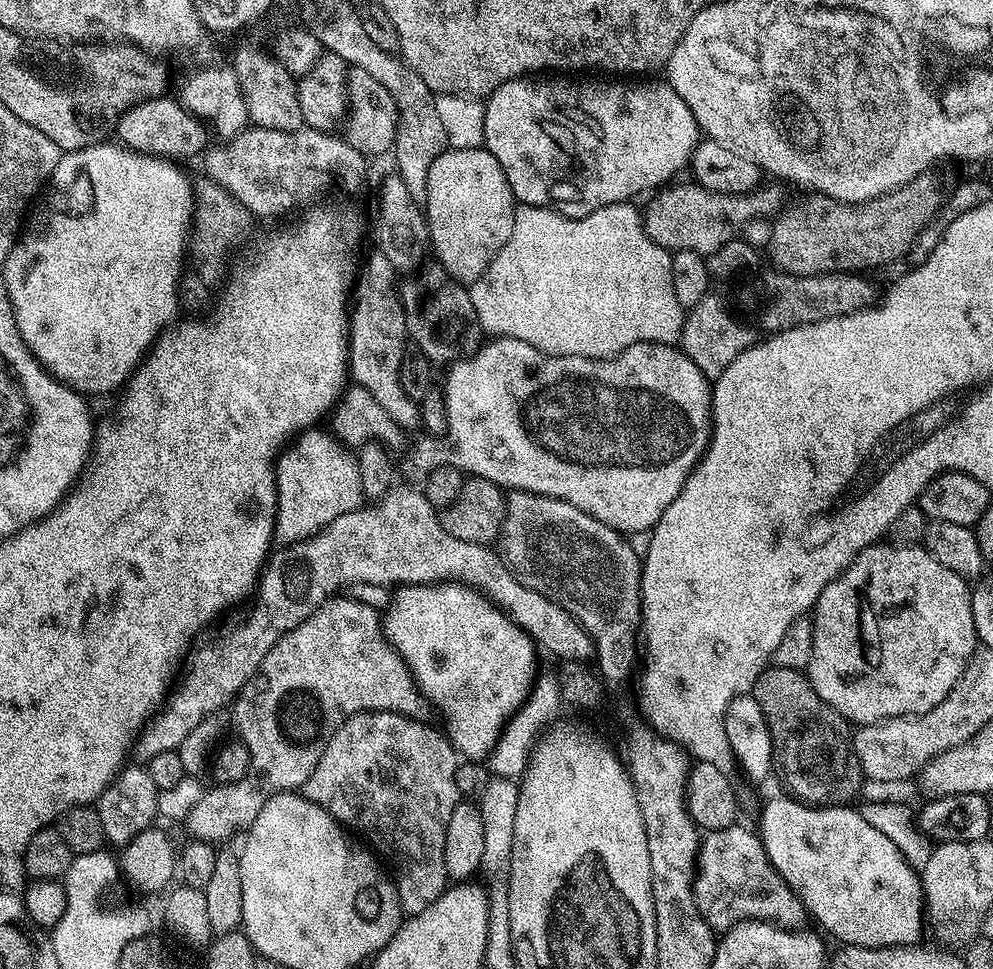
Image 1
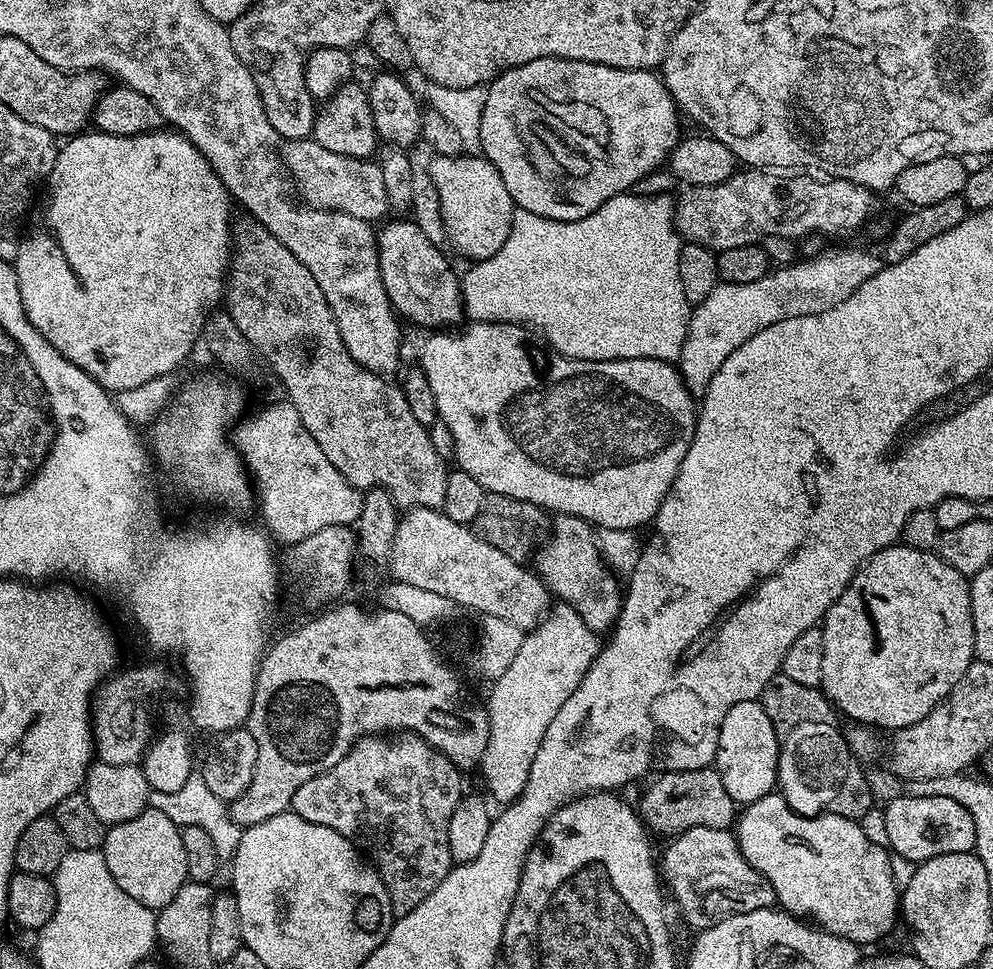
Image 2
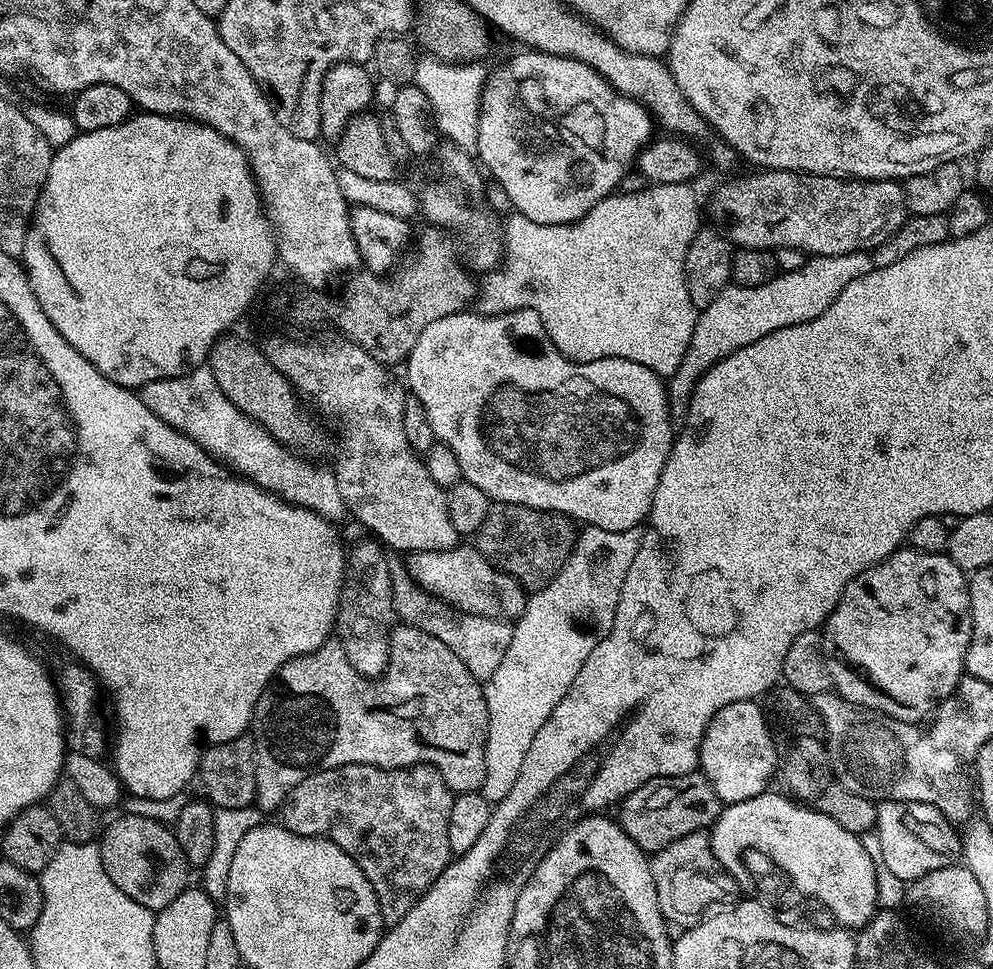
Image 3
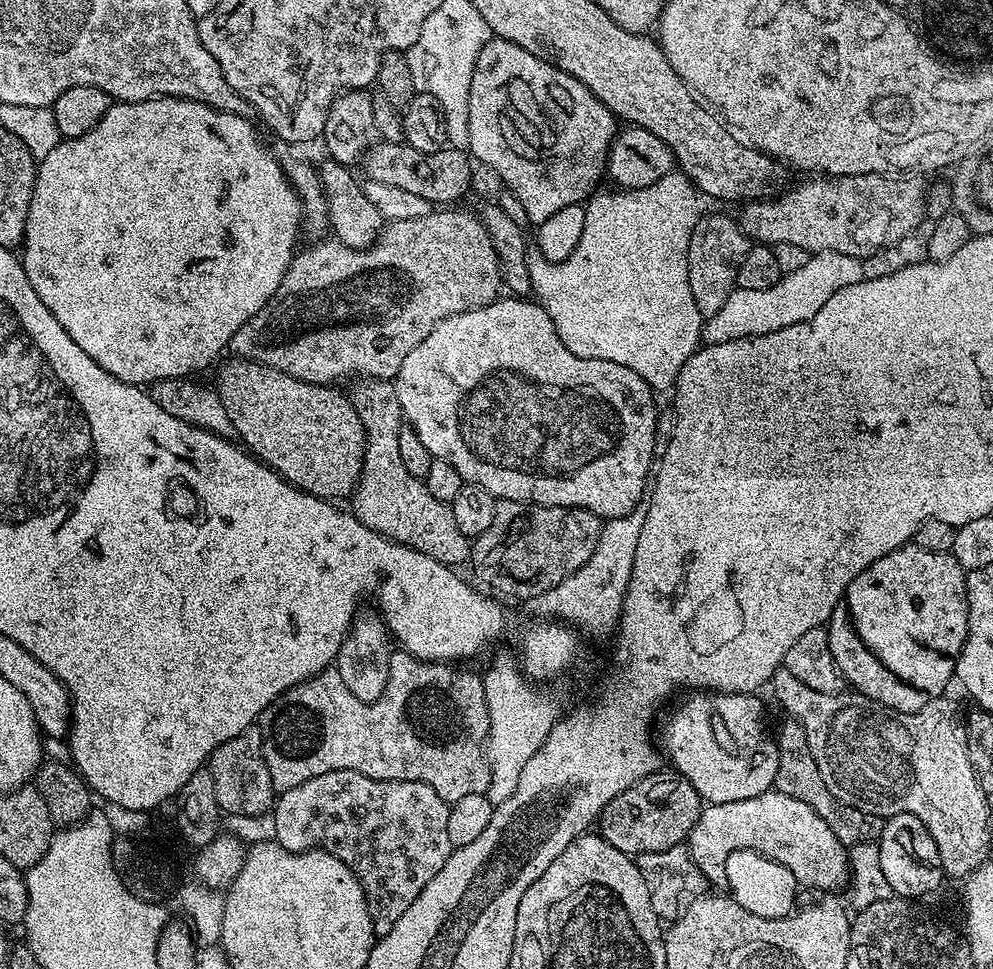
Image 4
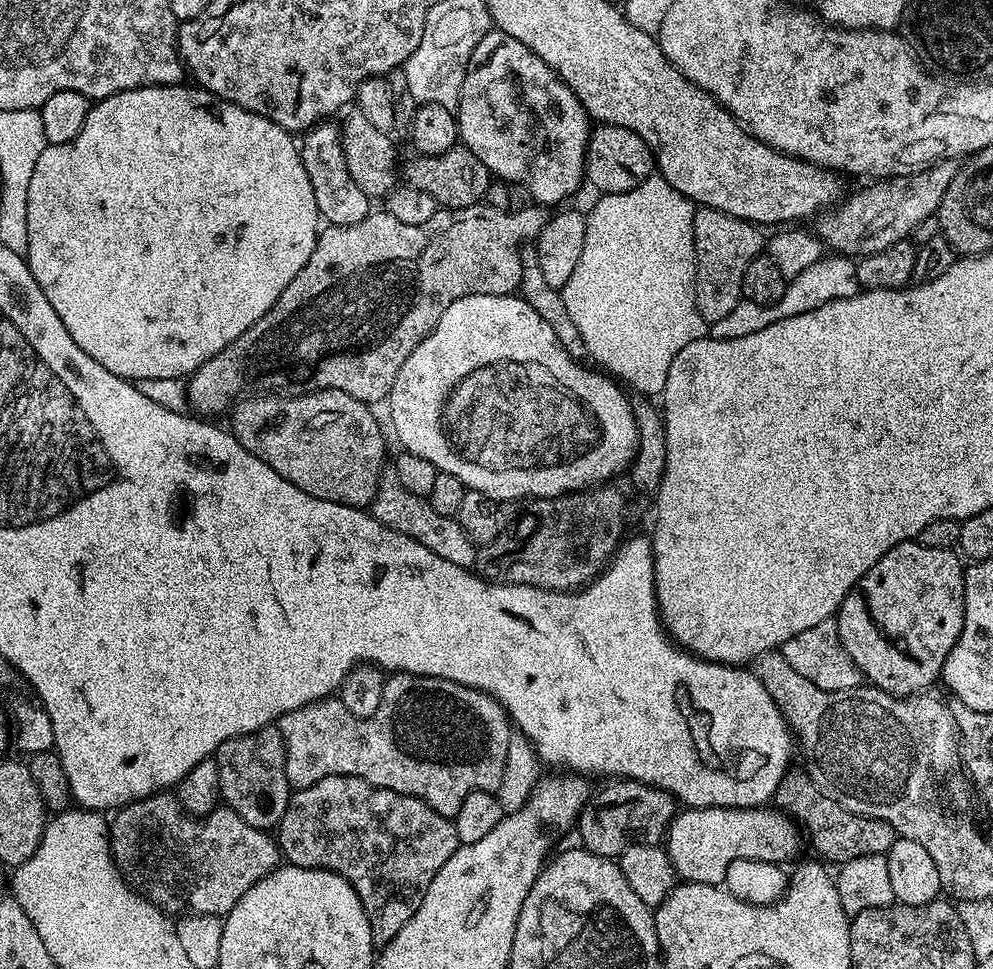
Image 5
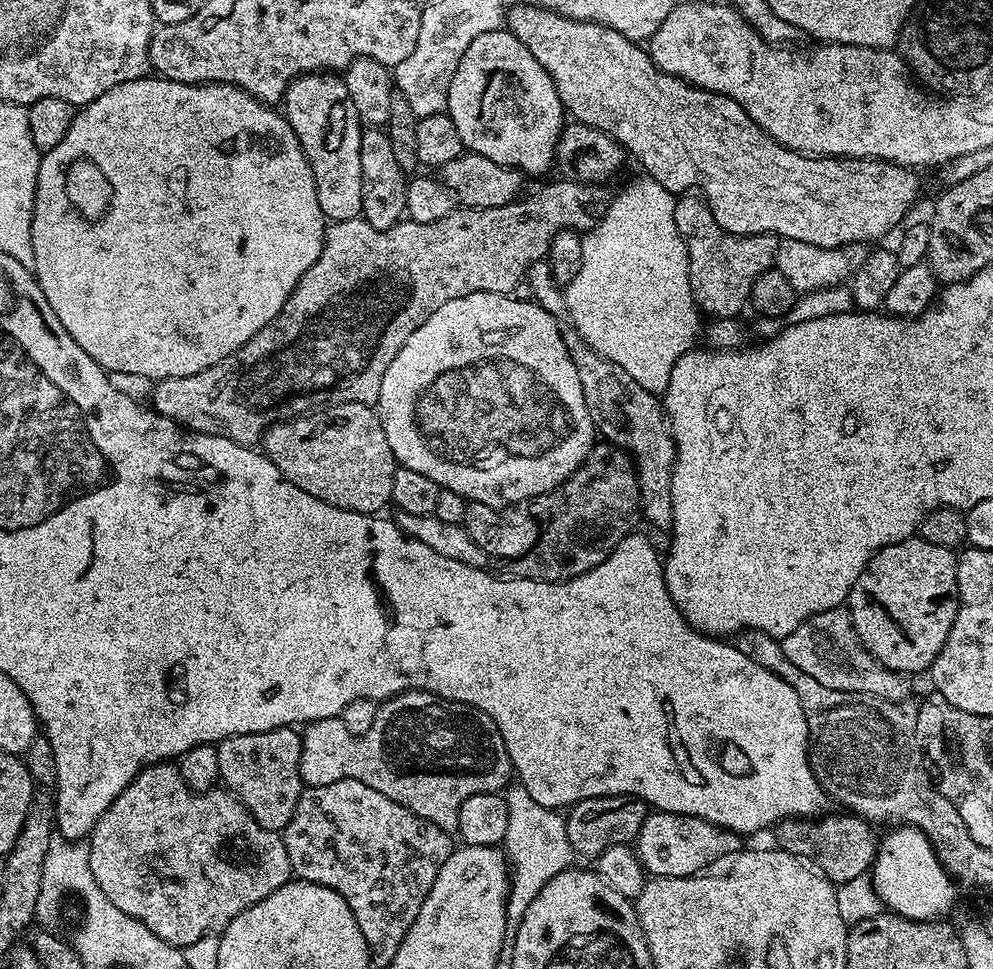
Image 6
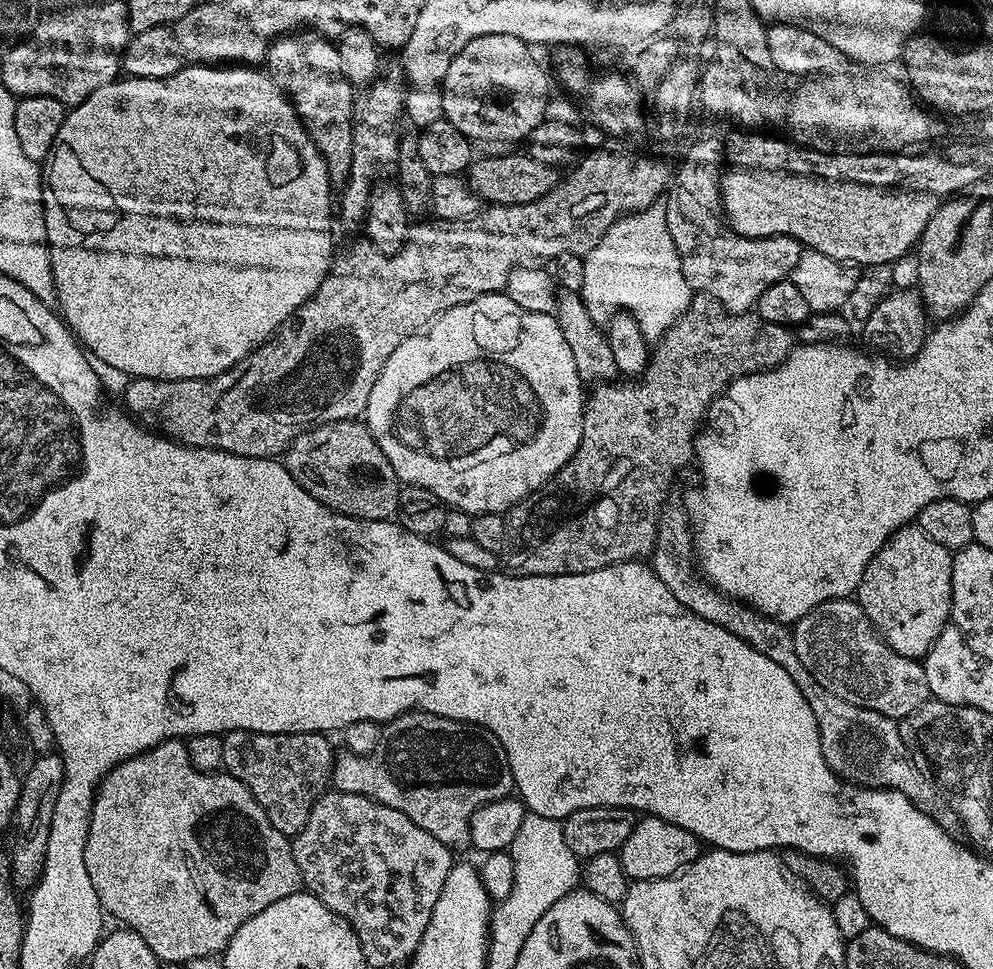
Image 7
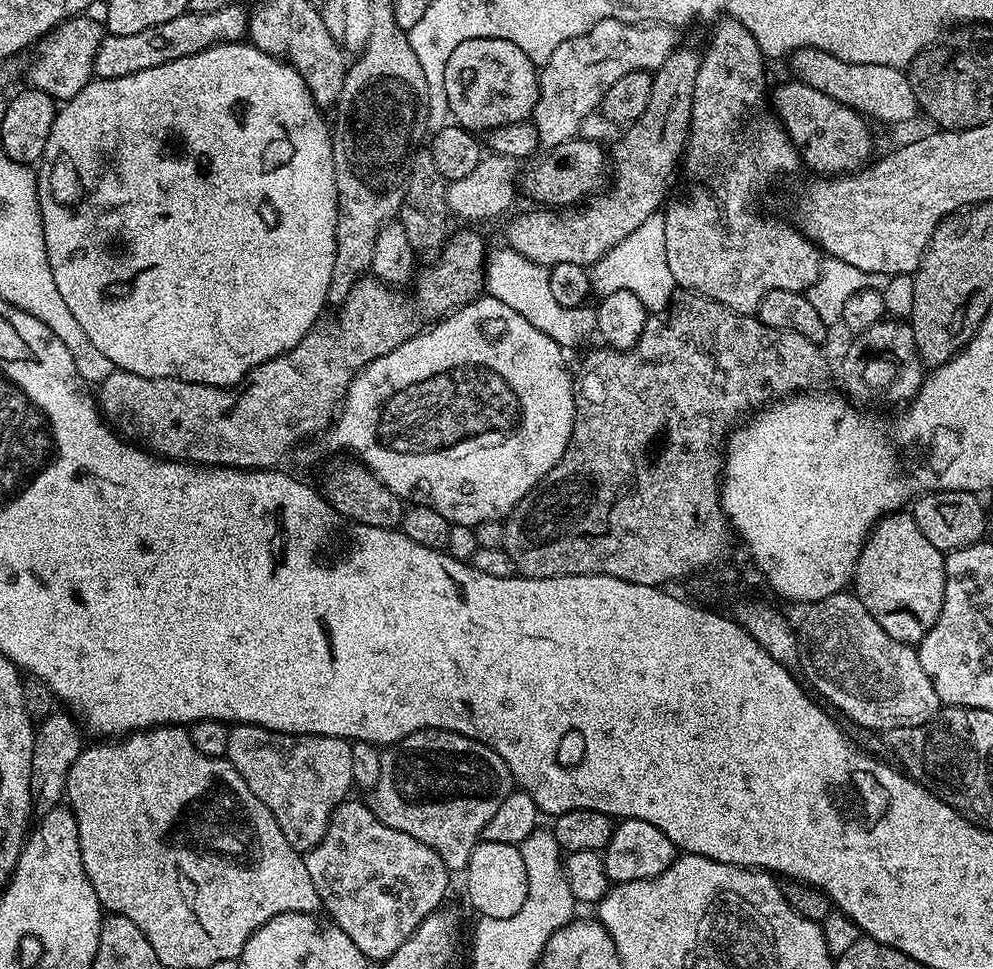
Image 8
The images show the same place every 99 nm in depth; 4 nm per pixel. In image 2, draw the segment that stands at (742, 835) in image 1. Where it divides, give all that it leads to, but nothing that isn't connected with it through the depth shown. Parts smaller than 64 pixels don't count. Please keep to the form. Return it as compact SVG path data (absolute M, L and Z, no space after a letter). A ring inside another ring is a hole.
M694 826L694 830L681 832L679 836L667 841L668 849L664 852L664 857L659 857L658 872L668 883L668 888L672 891L672 896L676 899L678 907L684 911L684 916L692 920L696 930L703 930L709 924L738 912L753 912L763 908L771 908L777 903L774 890L770 882L759 872L746 862L742 854L739 842L735 835L726 828L711 828L710 826Z

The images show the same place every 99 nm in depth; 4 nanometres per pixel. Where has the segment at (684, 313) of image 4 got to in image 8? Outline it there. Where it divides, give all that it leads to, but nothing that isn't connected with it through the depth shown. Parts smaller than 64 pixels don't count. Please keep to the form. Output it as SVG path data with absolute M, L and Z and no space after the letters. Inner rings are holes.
M663 215L646 218L646 222L642 222L634 234L626 234L622 242L610 249L597 264L591 265L590 279L592 292L598 294L597 297L603 298L615 291L629 291L636 294L642 306L648 310L667 309L678 285L666 262L666 222Z

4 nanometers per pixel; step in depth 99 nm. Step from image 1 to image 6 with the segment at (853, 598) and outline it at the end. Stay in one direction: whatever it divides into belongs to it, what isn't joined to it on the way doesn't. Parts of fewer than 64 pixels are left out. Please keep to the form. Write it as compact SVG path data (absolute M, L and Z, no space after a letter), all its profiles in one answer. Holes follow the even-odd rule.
M913 538L876 552L864 568L868 588L872 588L888 608L892 608L892 616L896 616L896 620L916 636L916 644L924 644L924 652L928 652L928 656L937 656L942 650L960 605L957 559L957 553L951 548Z

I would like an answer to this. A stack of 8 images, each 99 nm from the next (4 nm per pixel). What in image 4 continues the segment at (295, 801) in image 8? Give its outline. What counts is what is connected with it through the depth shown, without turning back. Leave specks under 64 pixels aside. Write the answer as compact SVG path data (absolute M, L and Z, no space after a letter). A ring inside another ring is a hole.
M259 727L242 730L230 742L222 742L212 751L206 765L210 778L214 778L214 798L221 813L232 815L262 815L271 813L278 795L274 782L270 782L270 770L266 770L264 742Z

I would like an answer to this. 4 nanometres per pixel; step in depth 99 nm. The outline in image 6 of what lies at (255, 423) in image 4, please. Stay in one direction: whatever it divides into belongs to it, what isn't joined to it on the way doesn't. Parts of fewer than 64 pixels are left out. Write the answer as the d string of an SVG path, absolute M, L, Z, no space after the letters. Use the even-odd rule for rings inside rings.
M339 401L316 413L310 412L291 420L273 424L262 437L262 450L274 462L287 481L314 495L328 505L354 513L375 515L392 499L393 478L398 467L386 439L379 413L369 404Z

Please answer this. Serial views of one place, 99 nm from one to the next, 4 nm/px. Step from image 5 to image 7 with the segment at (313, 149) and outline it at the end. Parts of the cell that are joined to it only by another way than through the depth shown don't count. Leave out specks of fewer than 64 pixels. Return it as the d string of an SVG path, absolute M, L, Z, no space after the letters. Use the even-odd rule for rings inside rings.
M297 30L287 36L280 36L268 48L266 71L288 95L288 101L294 106L302 126L318 146L333 185L343 185L352 165L354 86L346 74L342 74L337 45L315 30Z

